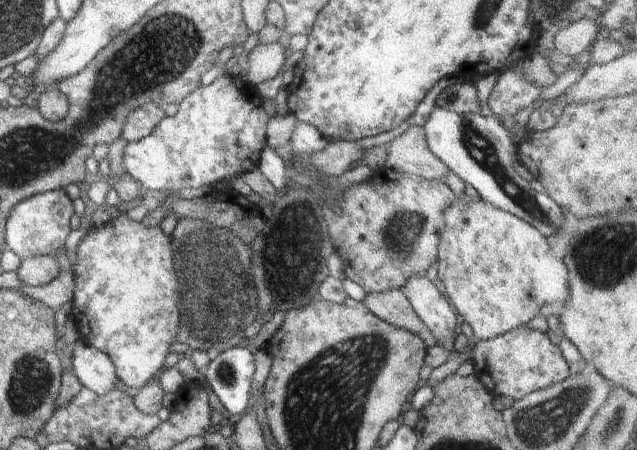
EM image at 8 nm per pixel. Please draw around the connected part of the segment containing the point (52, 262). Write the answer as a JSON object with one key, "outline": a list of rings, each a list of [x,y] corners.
{"outline":[[[32,257],[21,259],[18,278],[24,285],[40,286],[54,280],[60,272],[57,257]]]}

